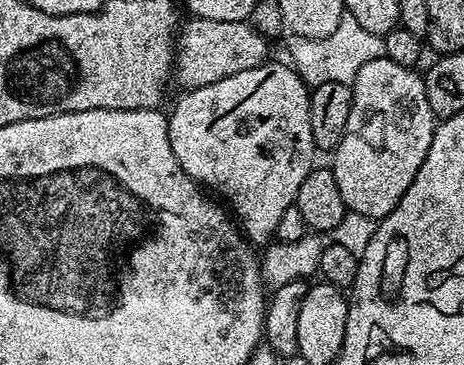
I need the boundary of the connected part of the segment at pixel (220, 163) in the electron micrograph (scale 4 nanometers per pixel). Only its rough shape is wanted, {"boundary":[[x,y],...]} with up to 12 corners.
{"boundary":[[267,62],[189,89],[176,160],[251,245],[315,167],[311,89]]}

